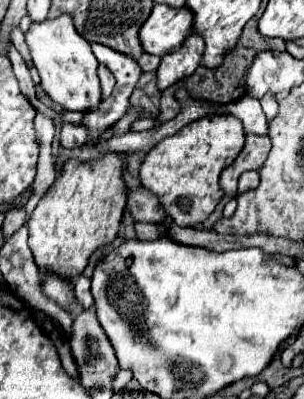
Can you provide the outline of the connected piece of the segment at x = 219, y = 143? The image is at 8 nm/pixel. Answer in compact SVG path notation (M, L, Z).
M205 116L205 120L163 138L147 152L139 172L141 184L161 200L163 210L177 226L201 224L223 198L219 174L237 158L243 144L245 132L235 116Z

